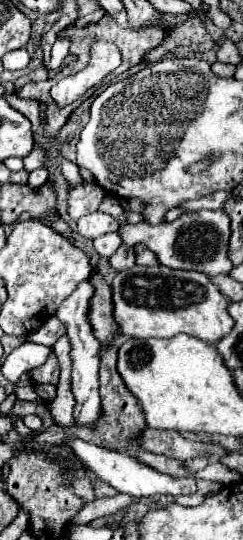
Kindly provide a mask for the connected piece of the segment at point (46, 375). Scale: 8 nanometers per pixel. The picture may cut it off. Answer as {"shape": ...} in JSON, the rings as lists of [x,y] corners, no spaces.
{"shape":[[[49,355],[49,359],[41,367],[31,371],[31,375],[37,383],[53,383],[53,385],[59,381],[59,374],[59,361],[55,355]]]}

